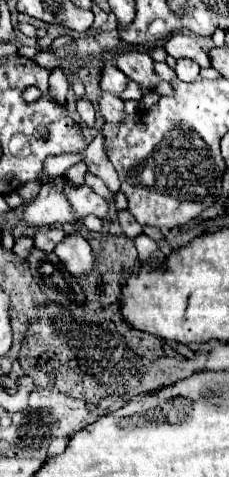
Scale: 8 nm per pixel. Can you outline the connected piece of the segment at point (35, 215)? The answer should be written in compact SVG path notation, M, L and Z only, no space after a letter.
M44 183L38 197L24 205L24 221L30 227L44 227L54 223L74 223L78 217L74 215L60 183Z

